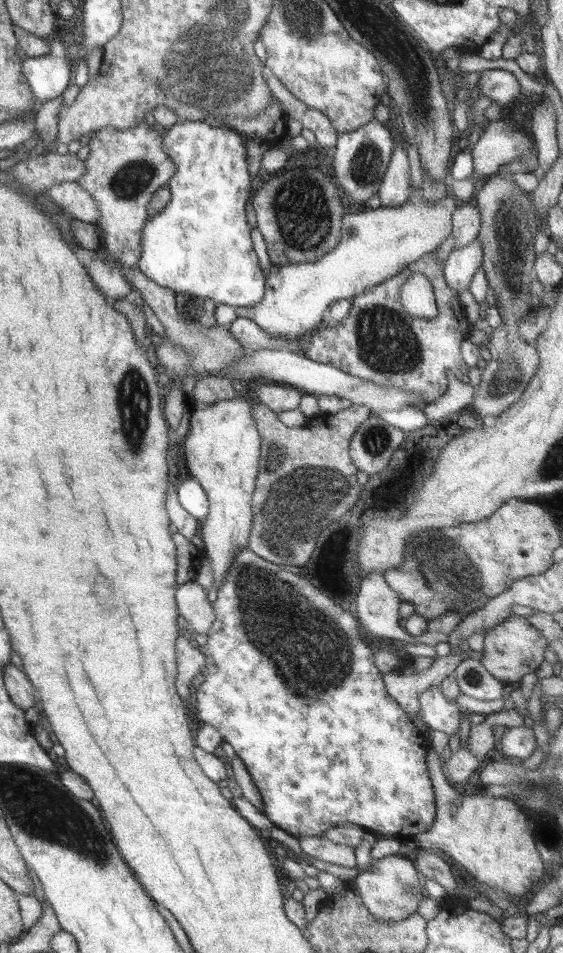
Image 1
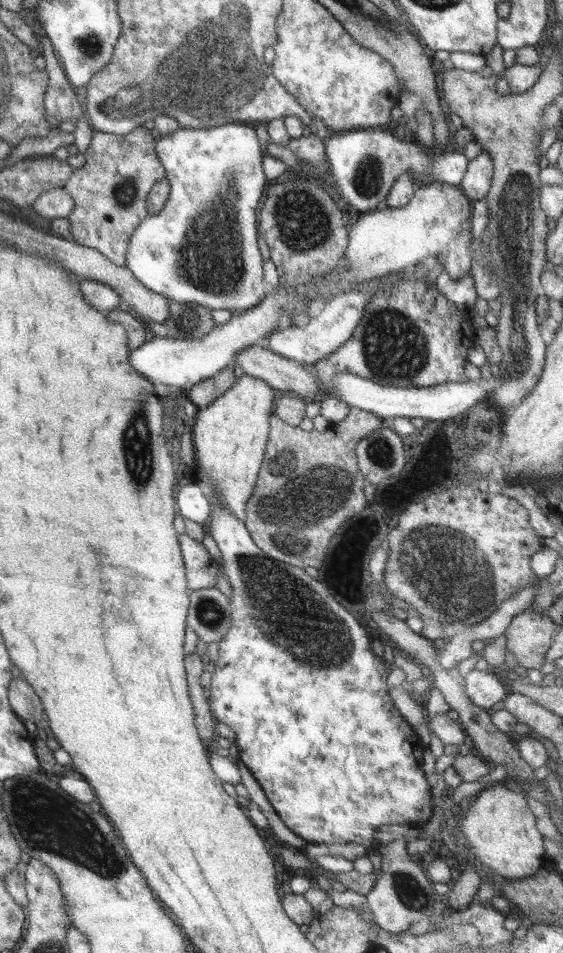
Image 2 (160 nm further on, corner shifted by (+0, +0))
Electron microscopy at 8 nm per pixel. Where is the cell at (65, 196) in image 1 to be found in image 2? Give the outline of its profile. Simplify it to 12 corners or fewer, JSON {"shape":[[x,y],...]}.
{"shape":[[68,189],[42,193],[32,204],[41,218],[67,218],[76,209]]}

